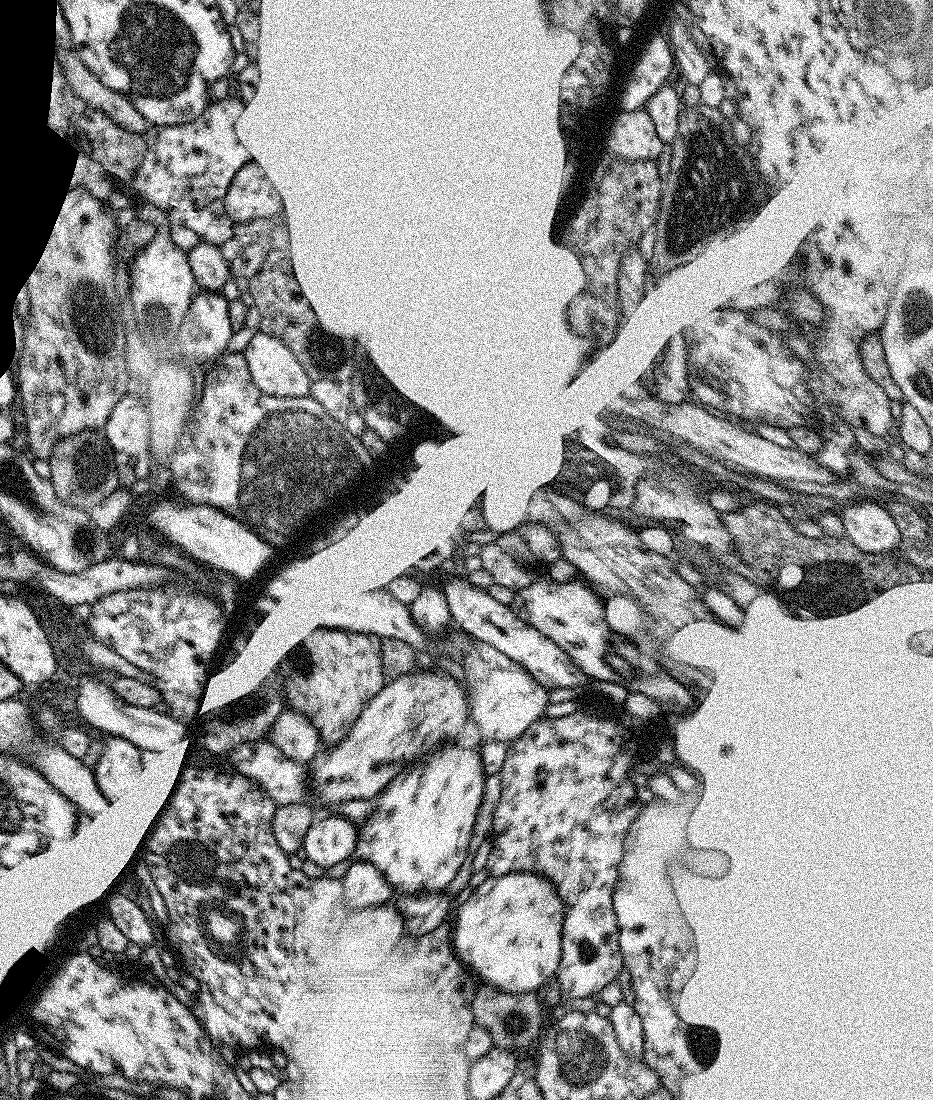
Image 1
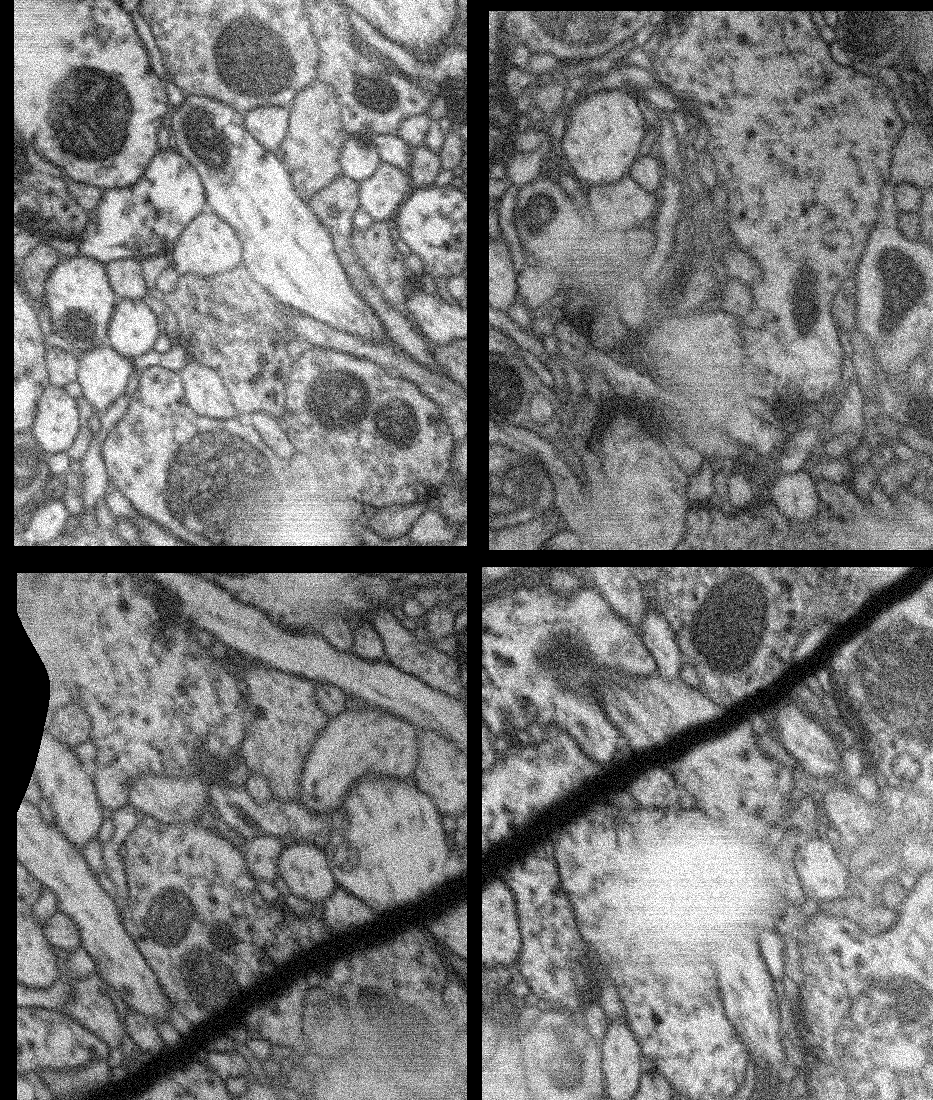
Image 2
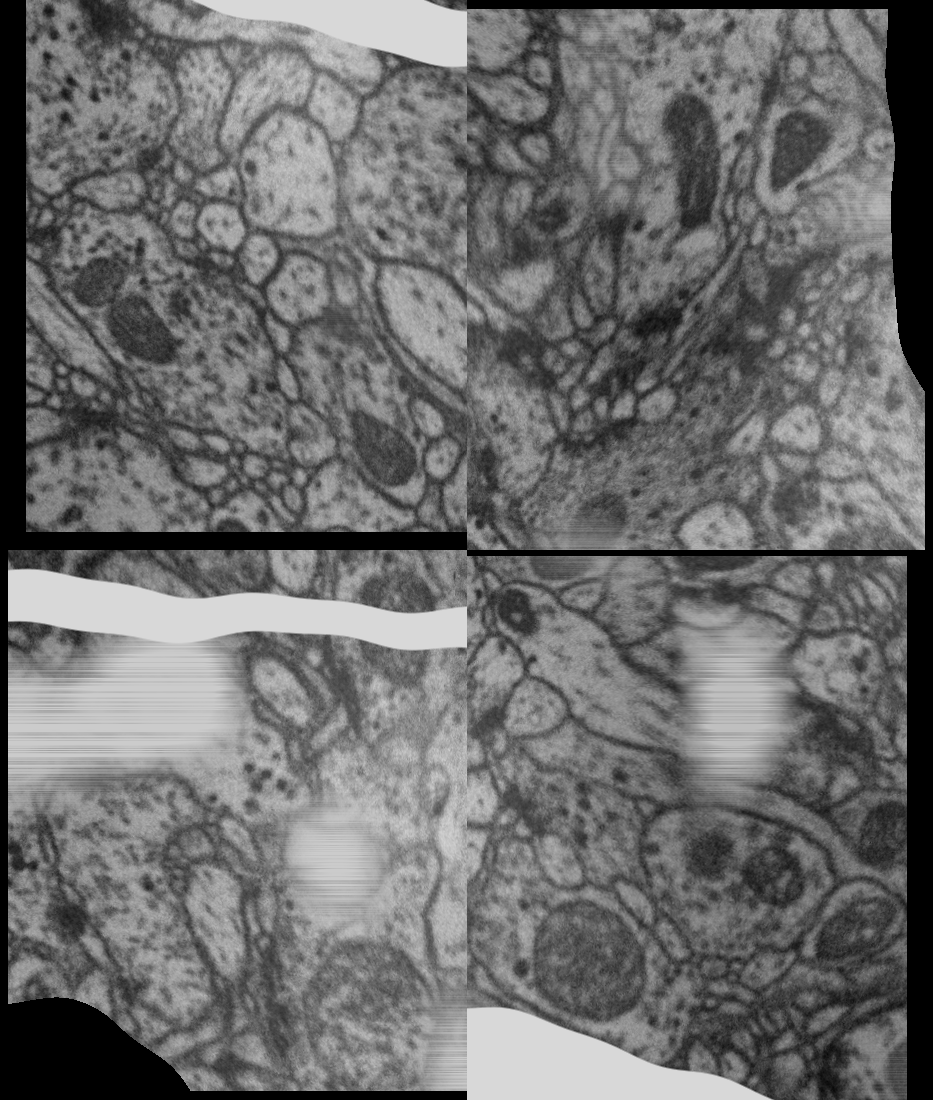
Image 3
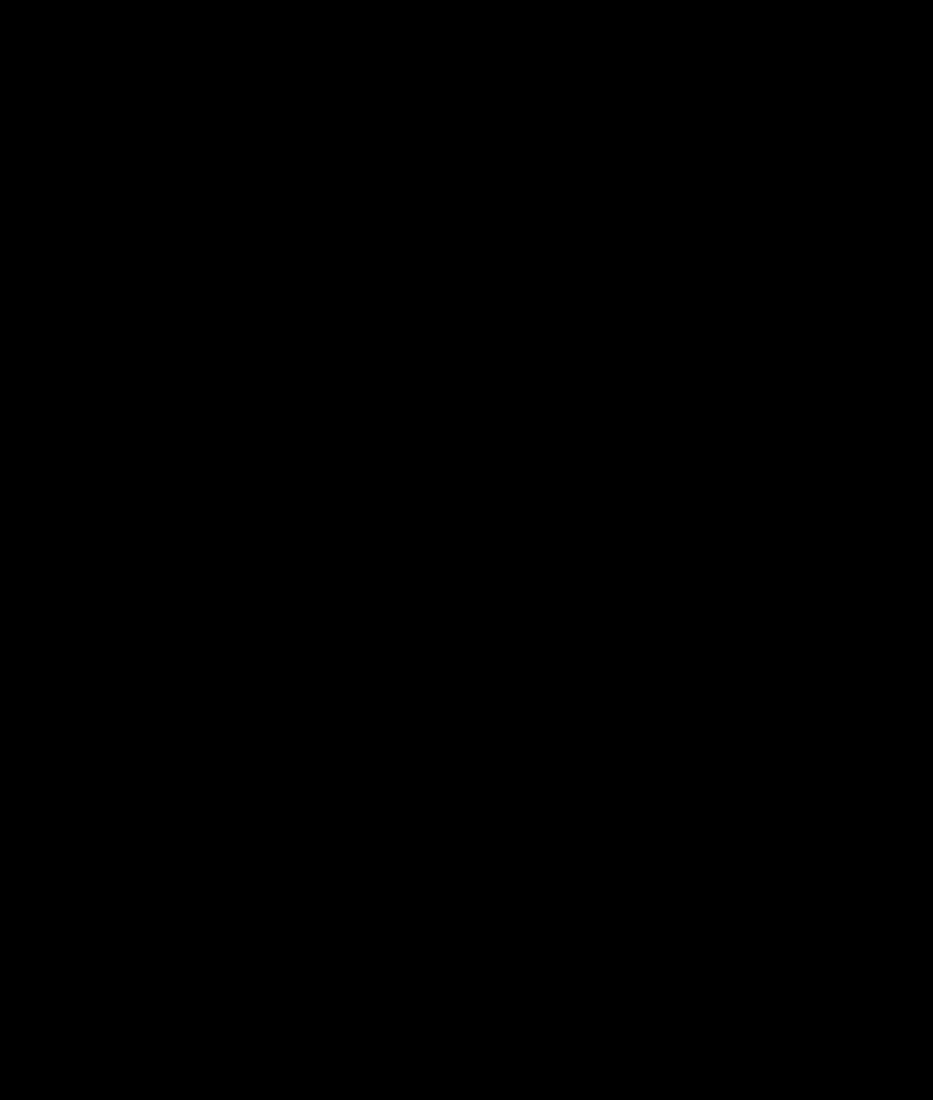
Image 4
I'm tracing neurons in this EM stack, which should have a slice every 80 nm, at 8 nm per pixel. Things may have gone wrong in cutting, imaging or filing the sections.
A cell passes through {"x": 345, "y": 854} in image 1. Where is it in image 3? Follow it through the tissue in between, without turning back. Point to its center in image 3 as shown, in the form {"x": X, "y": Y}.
{"x": 225, "y": 228}

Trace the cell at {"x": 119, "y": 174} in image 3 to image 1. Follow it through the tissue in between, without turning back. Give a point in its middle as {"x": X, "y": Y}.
{"x": 155, "y": 733}

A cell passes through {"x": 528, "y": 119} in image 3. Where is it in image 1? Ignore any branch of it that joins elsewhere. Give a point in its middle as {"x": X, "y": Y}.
{"x": 629, "y": 136}

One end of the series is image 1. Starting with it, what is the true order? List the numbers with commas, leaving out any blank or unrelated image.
1, 2, 3

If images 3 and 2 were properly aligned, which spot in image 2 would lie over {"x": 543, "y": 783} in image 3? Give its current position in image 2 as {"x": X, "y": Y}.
{"x": 208, "y": 325}

